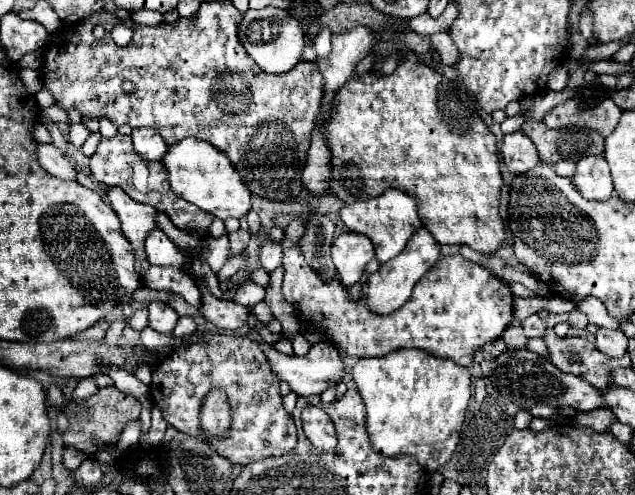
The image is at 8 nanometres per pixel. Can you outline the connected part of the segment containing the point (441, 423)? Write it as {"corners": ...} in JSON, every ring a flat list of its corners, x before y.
{"corners":[[396,349,382,357,358,359,352,369,352,377,366,405,366,429,370,443,378,453,390,457,412,455,428,473,434,473,436,467,444,465,452,457,472,393,472,379,466,367,456,365,452,359,434,357,424,349]]}

